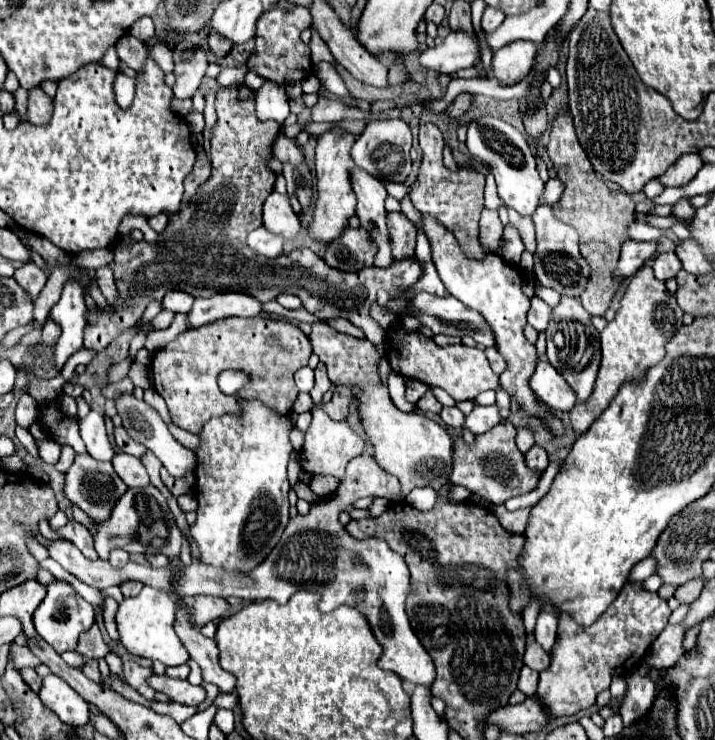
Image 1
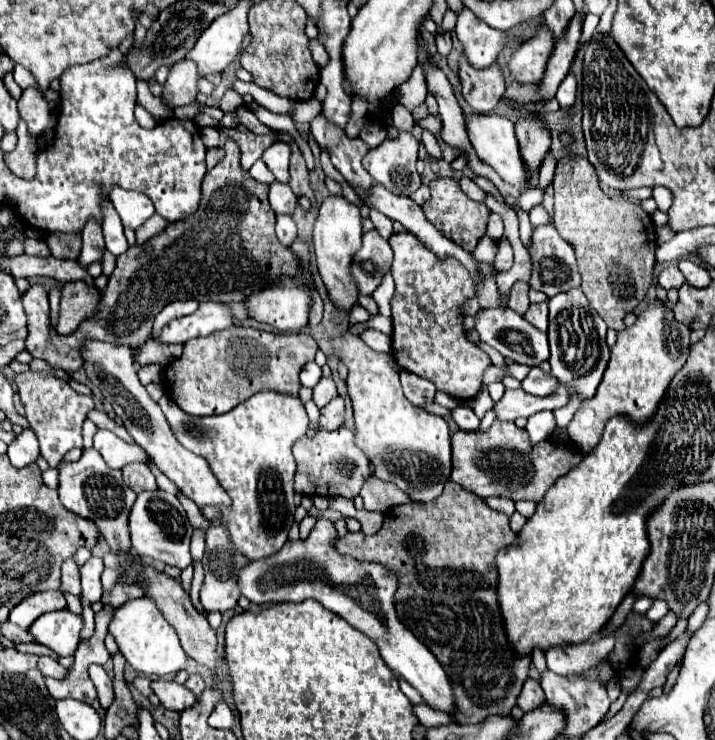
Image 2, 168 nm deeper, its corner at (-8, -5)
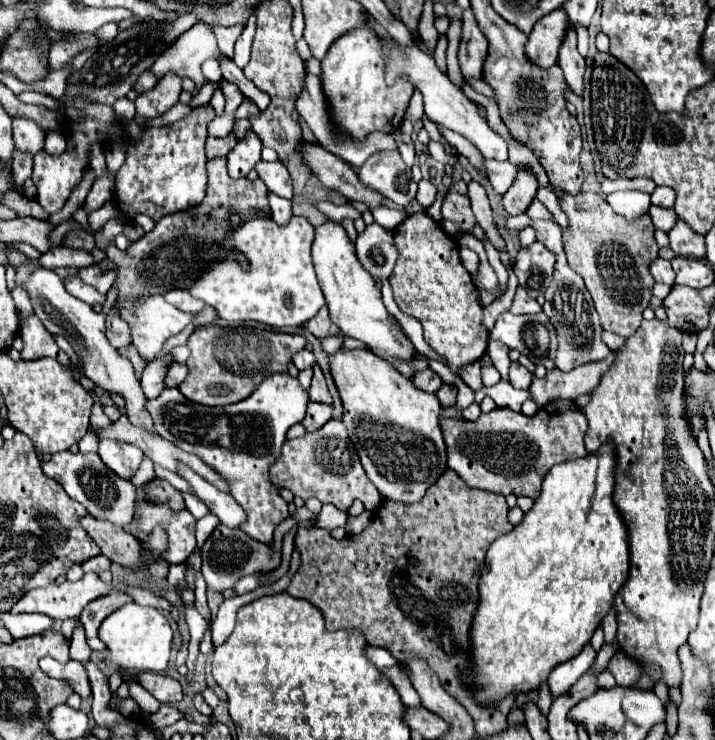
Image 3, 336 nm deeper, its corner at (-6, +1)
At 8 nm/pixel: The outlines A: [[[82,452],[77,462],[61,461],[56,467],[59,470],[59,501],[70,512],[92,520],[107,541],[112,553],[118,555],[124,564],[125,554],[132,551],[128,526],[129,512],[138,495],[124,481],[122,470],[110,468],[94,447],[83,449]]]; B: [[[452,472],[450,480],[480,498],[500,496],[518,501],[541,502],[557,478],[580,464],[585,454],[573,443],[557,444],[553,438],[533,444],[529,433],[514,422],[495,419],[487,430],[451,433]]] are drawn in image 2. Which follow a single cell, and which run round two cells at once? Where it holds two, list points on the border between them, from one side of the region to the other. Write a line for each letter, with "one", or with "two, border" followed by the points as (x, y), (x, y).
A: one
B: one

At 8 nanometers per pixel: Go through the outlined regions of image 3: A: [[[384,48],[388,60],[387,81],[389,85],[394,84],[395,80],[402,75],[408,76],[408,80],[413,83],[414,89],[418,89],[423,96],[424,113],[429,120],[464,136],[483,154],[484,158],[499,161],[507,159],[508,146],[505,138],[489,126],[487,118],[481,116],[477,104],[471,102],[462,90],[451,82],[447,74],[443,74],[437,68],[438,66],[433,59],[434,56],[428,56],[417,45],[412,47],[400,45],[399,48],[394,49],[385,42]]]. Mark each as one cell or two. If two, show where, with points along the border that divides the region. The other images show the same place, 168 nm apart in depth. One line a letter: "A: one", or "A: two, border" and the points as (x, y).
A: one

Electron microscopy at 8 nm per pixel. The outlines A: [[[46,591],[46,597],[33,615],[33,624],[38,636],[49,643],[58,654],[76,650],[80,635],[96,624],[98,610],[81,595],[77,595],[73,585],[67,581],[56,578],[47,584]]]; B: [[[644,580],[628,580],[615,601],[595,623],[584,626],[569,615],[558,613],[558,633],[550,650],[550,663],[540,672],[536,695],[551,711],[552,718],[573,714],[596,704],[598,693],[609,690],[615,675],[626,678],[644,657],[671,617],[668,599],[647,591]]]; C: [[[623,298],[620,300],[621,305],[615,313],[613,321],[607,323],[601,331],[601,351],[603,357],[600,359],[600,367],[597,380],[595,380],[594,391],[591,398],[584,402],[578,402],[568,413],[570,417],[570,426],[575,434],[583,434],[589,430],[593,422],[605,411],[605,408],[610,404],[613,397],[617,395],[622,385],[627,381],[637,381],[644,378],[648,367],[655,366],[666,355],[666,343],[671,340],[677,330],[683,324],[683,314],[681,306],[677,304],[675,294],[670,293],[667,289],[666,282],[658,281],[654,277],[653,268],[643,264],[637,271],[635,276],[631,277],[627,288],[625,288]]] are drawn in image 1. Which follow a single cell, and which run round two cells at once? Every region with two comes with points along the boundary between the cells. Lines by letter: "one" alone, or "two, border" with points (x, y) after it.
A: one
B: one
C: one

